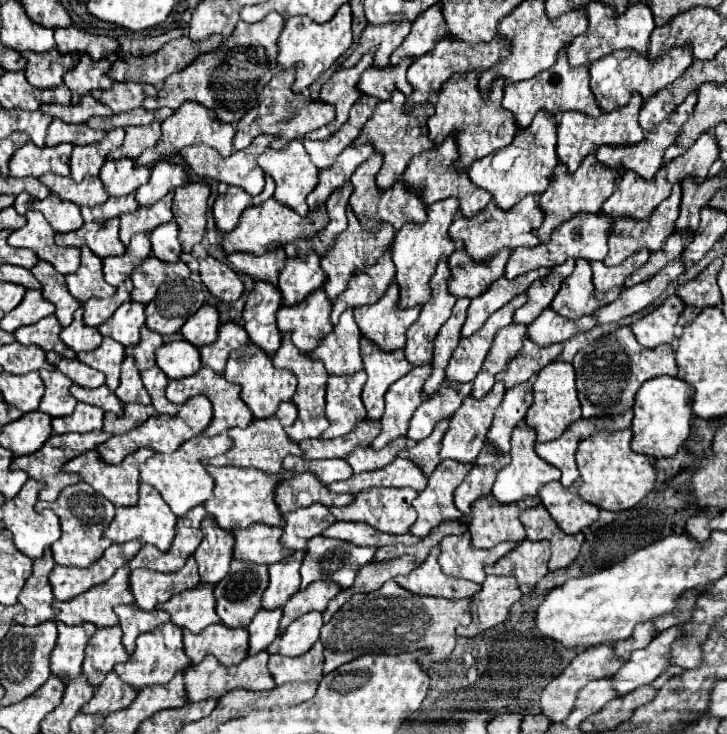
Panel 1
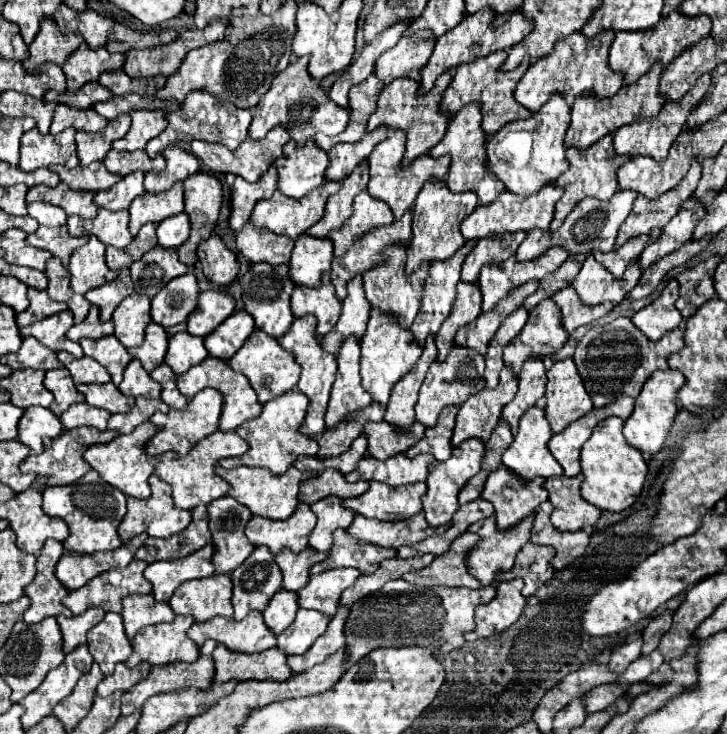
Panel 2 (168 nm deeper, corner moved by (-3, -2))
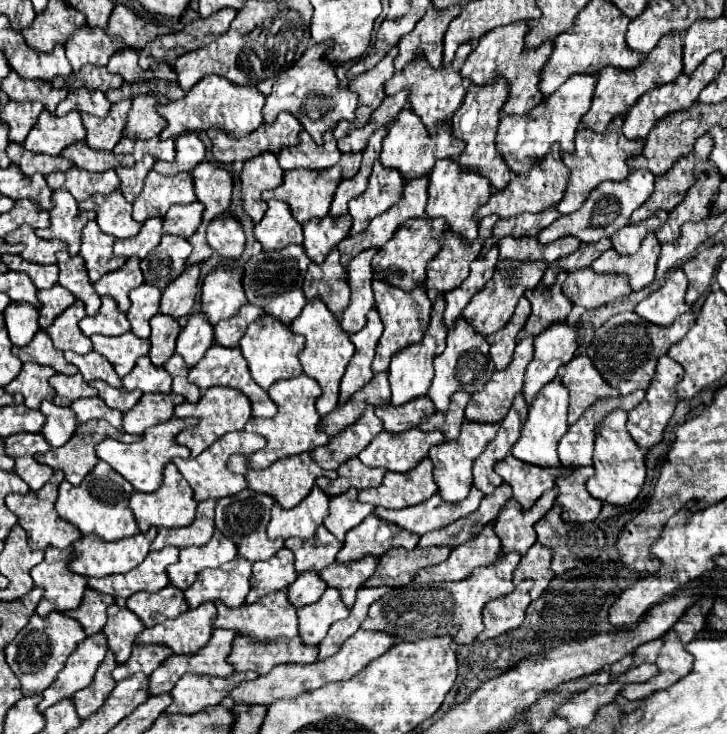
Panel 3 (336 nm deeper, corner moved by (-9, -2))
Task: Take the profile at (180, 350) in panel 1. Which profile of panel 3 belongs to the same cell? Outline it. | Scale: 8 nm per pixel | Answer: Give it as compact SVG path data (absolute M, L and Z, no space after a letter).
M195 313L189 315L189 321L177 339L177 353L185 359L189 367L193 367L197 361L203 359L205 351L213 343L215 343L215 335L209 317L205 313Z

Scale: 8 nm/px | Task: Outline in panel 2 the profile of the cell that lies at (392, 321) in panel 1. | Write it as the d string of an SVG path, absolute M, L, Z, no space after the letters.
M389 247L389 263L385 263L385 267L377 267L375 271L369 271L369 275L363 277L365 297L371 309L379 309L381 313L391 315L403 329L409 329L421 309L427 269L429 265L425 263L425 267L417 271L417 275L405 275L403 273L405 271L405 247Z

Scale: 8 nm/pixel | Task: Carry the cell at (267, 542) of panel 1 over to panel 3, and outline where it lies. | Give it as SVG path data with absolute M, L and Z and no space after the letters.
M315 485L311 495L307 495L307 499L297 507L293 509L273 507L267 533L271 539L279 539L279 537L311 539L311 535L315 535L319 523L323 523L327 515L329 515L329 495Z

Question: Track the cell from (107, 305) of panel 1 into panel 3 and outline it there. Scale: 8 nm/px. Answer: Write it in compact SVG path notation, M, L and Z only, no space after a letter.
M129 257L121 269L103 275L93 287L99 295L111 295L117 301L119 309L127 311L129 291L139 287L141 283L143 283L143 273L139 267L139 257Z

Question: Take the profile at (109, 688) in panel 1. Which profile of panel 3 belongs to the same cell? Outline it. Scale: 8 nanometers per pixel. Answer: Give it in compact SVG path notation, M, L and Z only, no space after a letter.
M135 645L129 661L115 667L113 679L123 681L139 671L143 671L145 675L151 675L155 671L155 667L159 667L171 653L173 651L165 645Z

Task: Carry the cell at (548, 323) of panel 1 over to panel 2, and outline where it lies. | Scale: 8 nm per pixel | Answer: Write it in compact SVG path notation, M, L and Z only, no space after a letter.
M567 287L563 291L557 291L557 295L551 297L557 307L561 309L561 325L567 333L575 331L581 325L587 325L603 315L607 315L613 309L613 303L601 303L597 307L585 307L577 295L573 295L573 289Z

